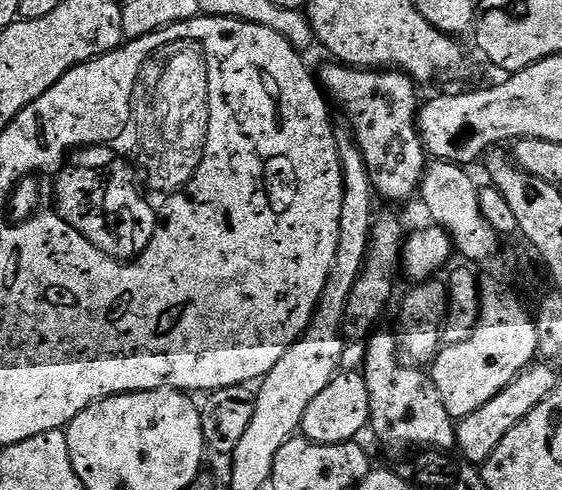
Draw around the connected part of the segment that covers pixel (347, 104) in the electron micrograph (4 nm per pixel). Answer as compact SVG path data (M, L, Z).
M342 62L330 63L324 66L323 73L318 73L317 79L324 93L333 101L334 107L339 107L347 115L346 123L359 144L376 193L387 200L407 200L410 196L414 197L419 191L419 183L423 180L423 170L429 163L429 153L424 148L416 127L417 109L421 104L421 99L419 100L418 94L415 93L416 81L402 70L368 70L353 68Z

